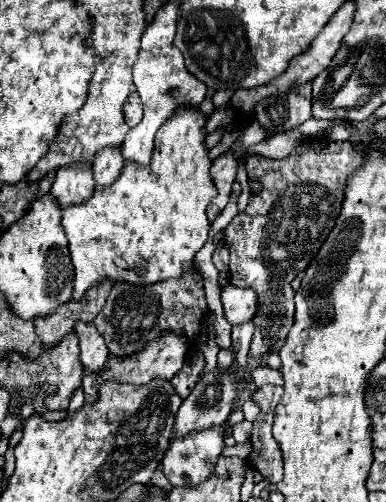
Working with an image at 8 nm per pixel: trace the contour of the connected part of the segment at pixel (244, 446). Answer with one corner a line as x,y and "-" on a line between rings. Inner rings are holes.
250,442
236,444
235,446
232,447
226,446
222,451
222,455
226,457
236,456
244,460
247,459
249,456
250,446
251,446

